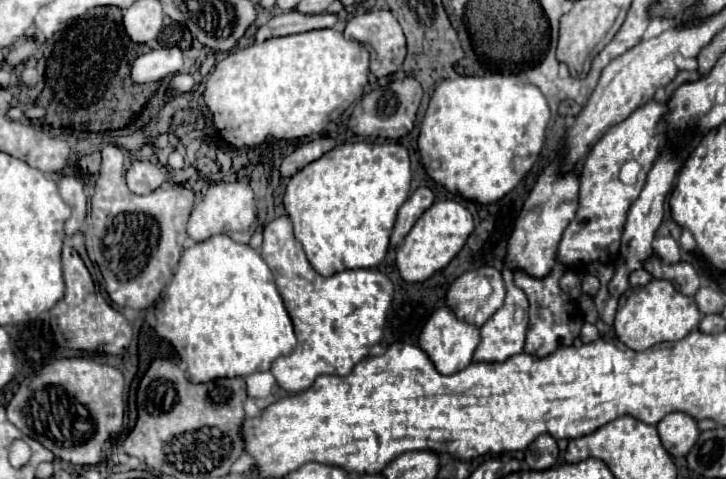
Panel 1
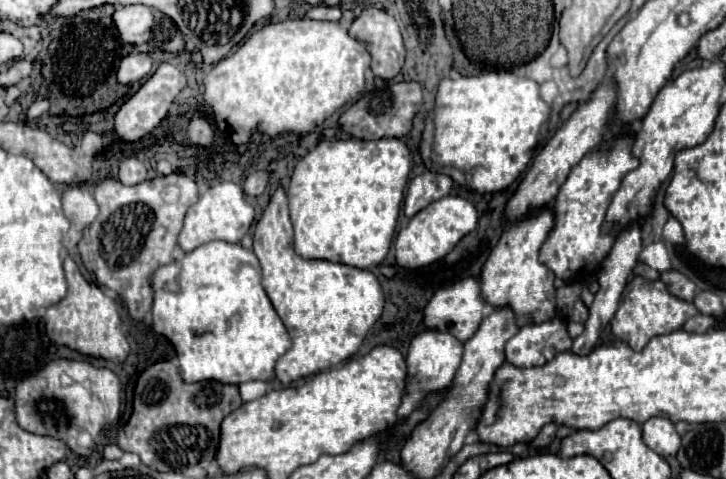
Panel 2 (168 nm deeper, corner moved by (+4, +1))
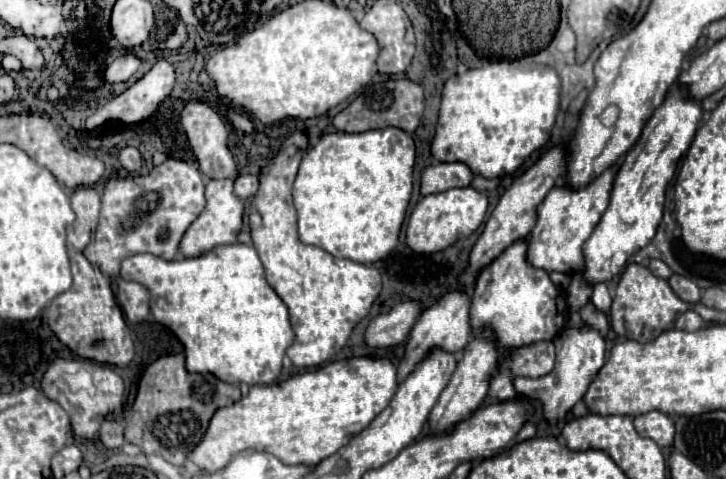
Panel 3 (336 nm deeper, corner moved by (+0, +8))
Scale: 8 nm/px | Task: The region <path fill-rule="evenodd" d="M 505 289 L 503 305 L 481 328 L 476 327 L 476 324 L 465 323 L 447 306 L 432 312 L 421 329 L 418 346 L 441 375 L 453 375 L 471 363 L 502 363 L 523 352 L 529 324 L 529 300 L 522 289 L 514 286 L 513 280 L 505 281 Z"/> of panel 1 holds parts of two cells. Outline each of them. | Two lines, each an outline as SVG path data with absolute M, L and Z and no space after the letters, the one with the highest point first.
M513 280L505 281L505 289L503 305L481 325L480 343L473 352L472 363L502 363L509 357L523 352L529 324L529 300L522 289L514 286Z
M447 306L432 312L421 329L418 338L419 348L428 355L431 363L441 375L453 375L472 363L473 352L480 343L480 328L476 324L465 323Z

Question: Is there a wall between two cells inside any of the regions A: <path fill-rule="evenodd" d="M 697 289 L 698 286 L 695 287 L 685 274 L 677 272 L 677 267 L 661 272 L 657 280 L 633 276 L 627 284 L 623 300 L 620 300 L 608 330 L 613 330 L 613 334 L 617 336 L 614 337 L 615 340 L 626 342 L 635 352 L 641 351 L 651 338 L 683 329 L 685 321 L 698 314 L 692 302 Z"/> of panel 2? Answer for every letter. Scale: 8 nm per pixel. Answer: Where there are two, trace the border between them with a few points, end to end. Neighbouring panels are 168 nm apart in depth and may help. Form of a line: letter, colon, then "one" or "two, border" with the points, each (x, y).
A: two, border (659, 279), (665, 284), (670, 293), (691, 302)

